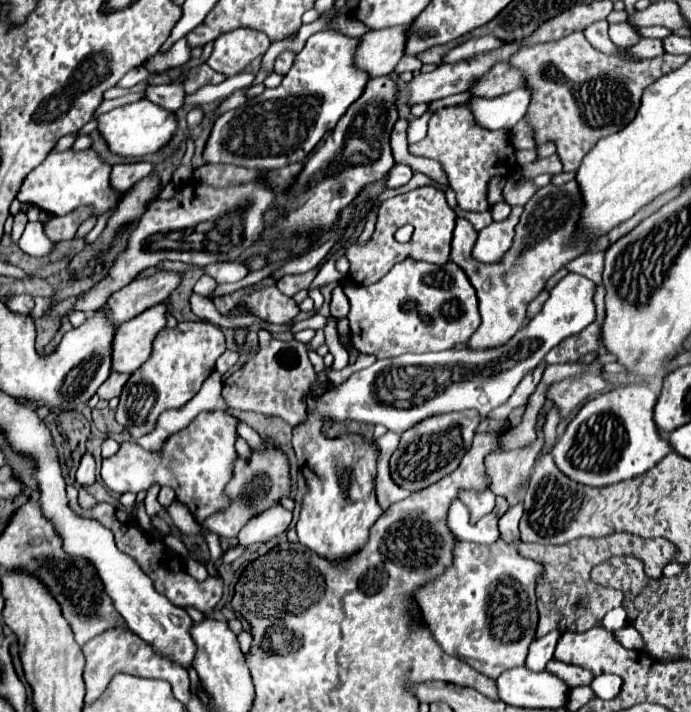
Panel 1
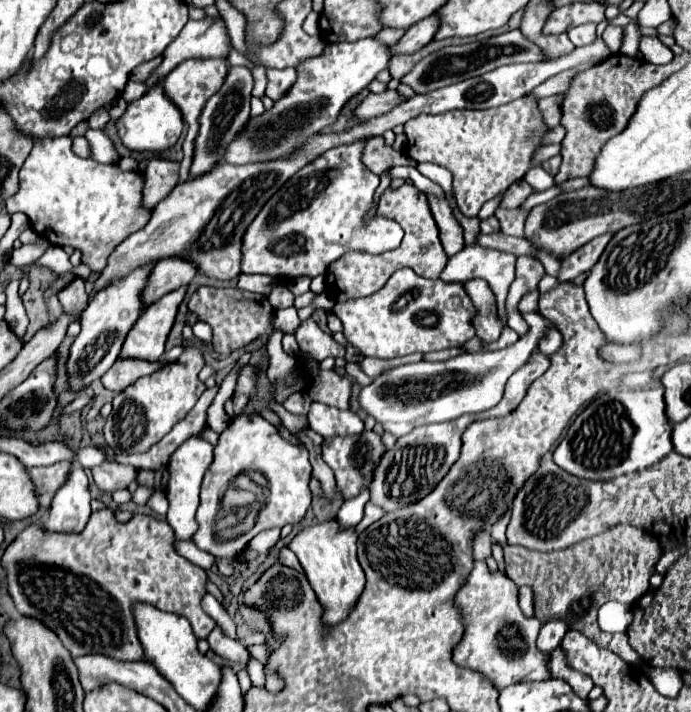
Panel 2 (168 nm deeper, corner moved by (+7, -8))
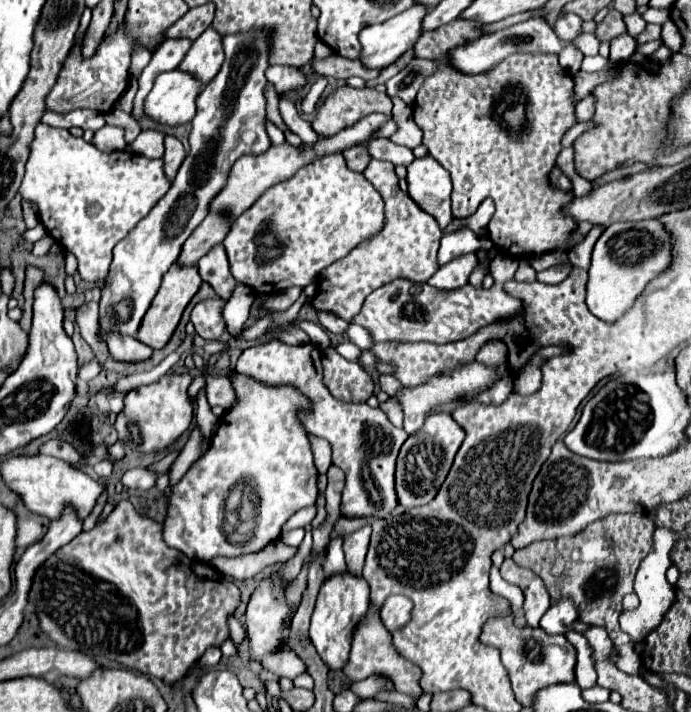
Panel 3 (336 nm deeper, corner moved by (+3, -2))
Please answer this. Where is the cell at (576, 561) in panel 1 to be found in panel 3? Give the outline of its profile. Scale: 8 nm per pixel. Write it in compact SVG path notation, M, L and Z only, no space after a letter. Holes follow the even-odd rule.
M651 513L610 514L584 528L578 536L562 536L562 540L538 540L516 550L512 558L518 566L530 568L544 580L552 602L560 600L562 596L570 596L576 602L578 618L582 622L606 628L612 644L626 644L628 636L620 630L618 616L622 612L624 594L632 592L640 562L652 550L654 524L650 520Z

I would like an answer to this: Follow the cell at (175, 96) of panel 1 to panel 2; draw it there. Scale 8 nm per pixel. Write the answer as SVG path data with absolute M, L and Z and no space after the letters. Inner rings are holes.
M210 58L210 60L190 60L190 62L182 62L180 66L176 66L164 80L164 94L170 102L174 102L174 106L178 106L178 110L182 112L184 120L189 124L189 130L182 145L184 158L180 162L179 168L179 183L185 182L189 177L190 166L193 161L194 154L194 139L199 130L198 114L202 112L202 106L206 104L206 100L218 92L218 88L224 82L228 68L226 62L222 58Z

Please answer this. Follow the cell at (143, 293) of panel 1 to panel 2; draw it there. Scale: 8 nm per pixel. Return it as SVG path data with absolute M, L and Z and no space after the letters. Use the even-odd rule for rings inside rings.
M166 258L154 266L150 272L150 278L146 280L146 290L142 290L142 302L144 308L156 298L162 298L170 290L176 290L178 286L186 286L196 274L194 264L180 260L180 258Z

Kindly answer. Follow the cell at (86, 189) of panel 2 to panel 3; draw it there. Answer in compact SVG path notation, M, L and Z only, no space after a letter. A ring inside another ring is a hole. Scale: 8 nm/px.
M38 124L34 140L30 142L30 158L26 162L20 194L38 204L40 222L46 226L48 234L78 258L80 276L88 282L104 284L112 262L112 248L150 212L150 208L154 208L168 188L170 180L164 174L162 160L148 160L128 150L102 152L82 138L74 138L68 130Z

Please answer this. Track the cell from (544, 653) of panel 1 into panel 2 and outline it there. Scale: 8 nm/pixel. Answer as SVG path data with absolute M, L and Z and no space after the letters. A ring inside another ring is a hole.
M552 620L546 622L538 634L538 650L544 654L550 654L552 650L556 650L562 642L562 636L566 634L568 626L562 620Z

